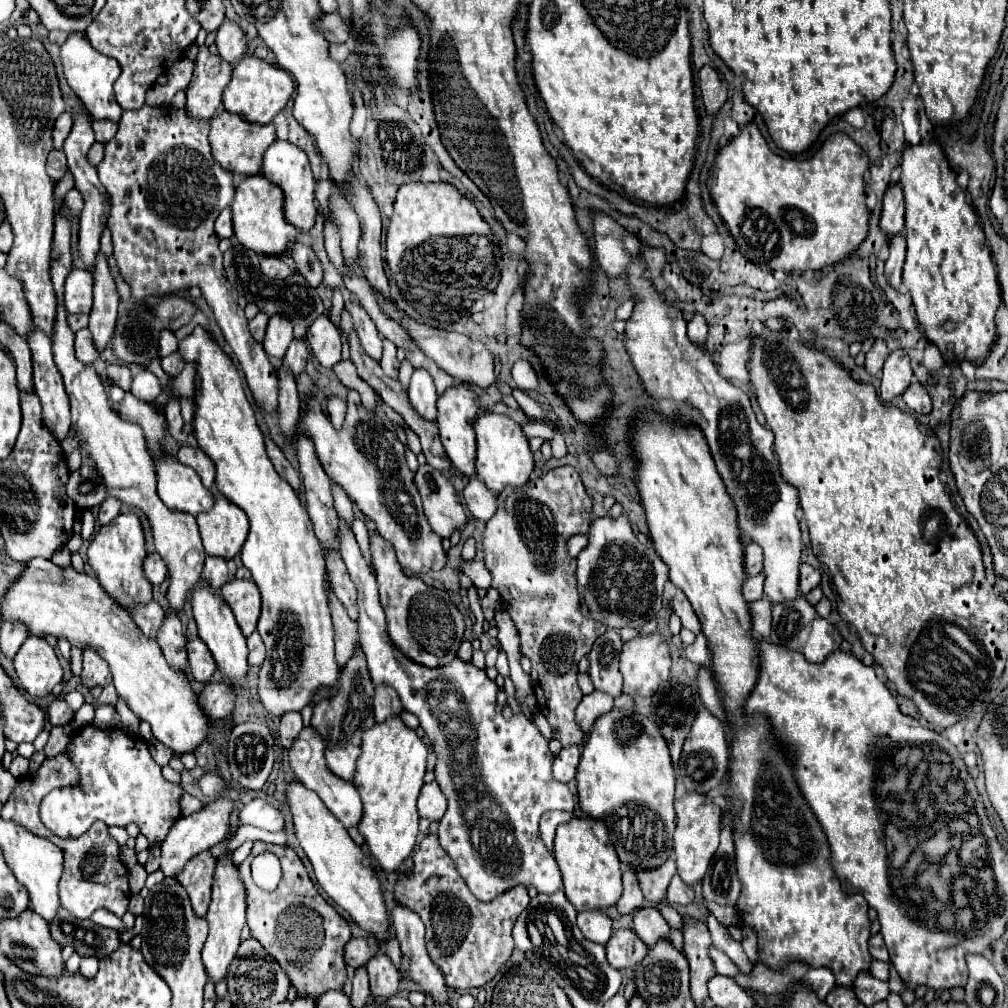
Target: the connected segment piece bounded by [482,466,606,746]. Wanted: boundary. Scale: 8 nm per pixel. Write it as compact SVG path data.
M558 466L548 470L544 476L528 480L520 488L512 488L502 492L496 500L496 514L486 522L486 530L482 534L482 554L484 564L492 572L492 588L500 592L502 608L512 616L514 626L520 636L520 652L532 660L532 686L538 698L538 708L546 716L552 726L554 738L560 740L562 746L580 744L584 734L574 722L574 710L582 700L580 686L576 682L578 662L584 658L594 640L606 632L606 628L592 618L586 618L580 610L580 596L576 588L576 560L566 554L566 540L572 534L586 534L588 524L592 522L592 500L588 504L588 494L582 486L578 472L572 466Z

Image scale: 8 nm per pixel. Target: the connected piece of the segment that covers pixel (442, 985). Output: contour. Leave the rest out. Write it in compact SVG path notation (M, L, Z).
M396 906L392 912L392 926L394 934L400 942L402 956L408 958L410 978L428 992L436 1004L450 1004L448 986L440 970L432 964L426 946L424 946L424 924L418 914L408 912L402 906Z

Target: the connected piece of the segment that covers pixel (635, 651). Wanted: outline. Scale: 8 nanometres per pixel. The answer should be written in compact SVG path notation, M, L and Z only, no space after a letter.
M650 634L650 636L636 636L636 638L628 640L622 648L620 672L624 676L622 692L630 694L634 698L634 710L638 714L650 716L652 696L656 694L656 688L660 688L660 684L664 680L668 680L668 672L670 672L670 650L668 650L668 644L664 642L664 638L658 634Z

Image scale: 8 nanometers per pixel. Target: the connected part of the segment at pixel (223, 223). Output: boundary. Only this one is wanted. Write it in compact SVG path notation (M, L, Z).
M224 208L216 220L216 234L218 238L230 238L234 234L234 228L232 228L232 212L230 208Z

